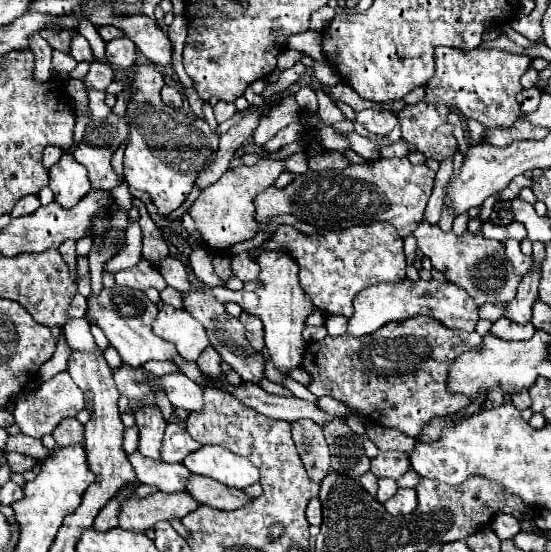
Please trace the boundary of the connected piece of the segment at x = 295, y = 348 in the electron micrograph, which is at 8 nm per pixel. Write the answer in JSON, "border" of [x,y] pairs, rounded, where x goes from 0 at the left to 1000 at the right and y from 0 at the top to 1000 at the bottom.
{"border":[[[474,449],[466,467],[470,467],[466,475],[474,482],[474,493],[459,511],[445,511],[441,525],[423,529],[408,518],[376,518],[372,511],[361,511],[361,522],[376,522],[401,551],[430,547],[445,565],[474,576],[481,591],[481,627],[488,634],[488,649],[506,670],[506,678],[525,681],[528,670],[546,663],[546,649],[554,641],[554,616],[546,601],[554,594],[554,576],[572,562],[572,554],[543,518],[543,507],[539,507],[543,482],[528,460],[521,460],[517,453]]]}

